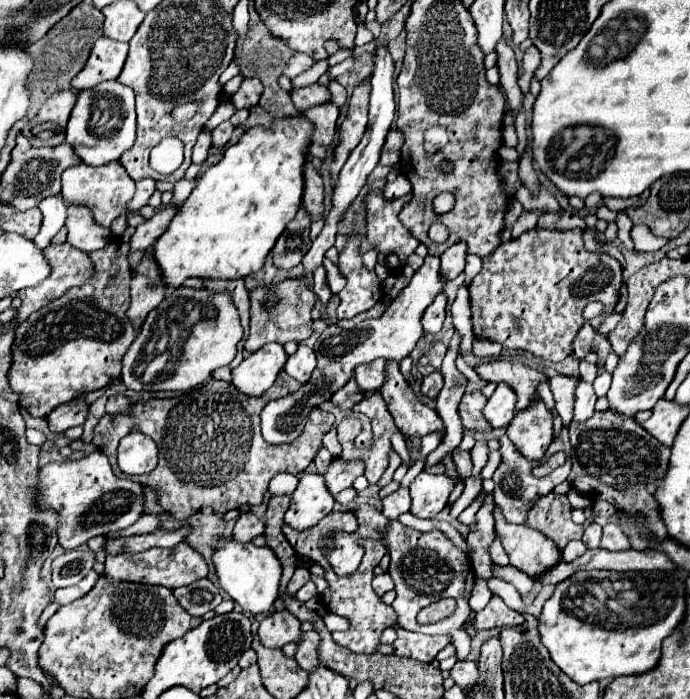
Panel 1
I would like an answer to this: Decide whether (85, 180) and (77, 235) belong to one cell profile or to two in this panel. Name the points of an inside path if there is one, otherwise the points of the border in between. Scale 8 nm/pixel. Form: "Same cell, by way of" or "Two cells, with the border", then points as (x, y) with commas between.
Two cells, with the border (67, 205), (88, 205), (90, 208), (92, 208), (94, 220), (96, 220), (96, 222), (98, 222), (98, 224), (101, 224), (102, 226), (110, 227)

